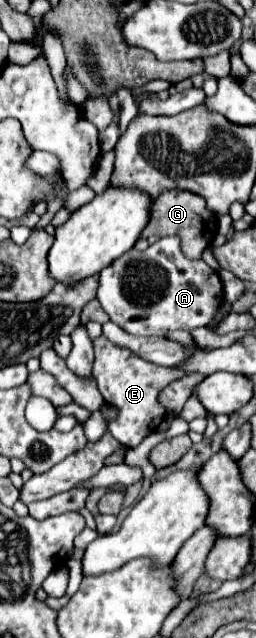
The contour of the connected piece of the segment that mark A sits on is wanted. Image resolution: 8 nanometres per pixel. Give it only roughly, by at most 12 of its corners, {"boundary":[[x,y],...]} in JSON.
{"boundary":[[162,237],[100,271],[130,335],[206,327],[220,275]]}

